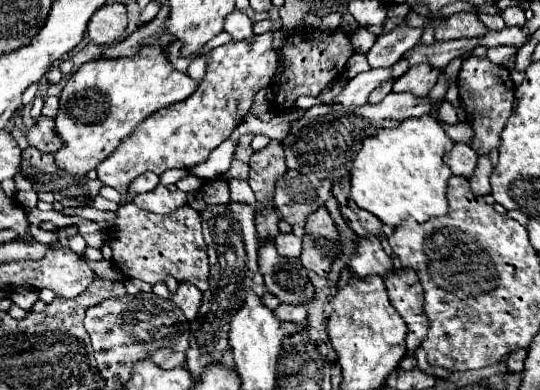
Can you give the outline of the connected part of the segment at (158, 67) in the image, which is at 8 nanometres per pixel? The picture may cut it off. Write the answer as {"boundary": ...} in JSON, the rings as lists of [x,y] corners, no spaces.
{"boundary":[[[147,46],[141,48],[131,58],[123,60],[89,60],[85,62],[77,72],[73,72],[59,96],[59,112],[55,116],[55,134],[61,138],[63,146],[53,154],[55,164],[59,170],[73,174],[73,176],[85,176],[89,170],[93,170],[107,154],[111,154],[125,138],[131,136],[131,132],[153,112],[167,108],[179,100],[189,98],[195,92],[197,82],[189,78],[187,74],[175,70],[171,62],[163,54],[163,46]]]}

